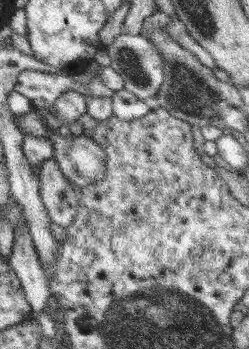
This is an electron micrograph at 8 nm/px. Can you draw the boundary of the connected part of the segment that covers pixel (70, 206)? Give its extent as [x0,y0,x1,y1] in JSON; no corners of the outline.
[38,158,80,227]

